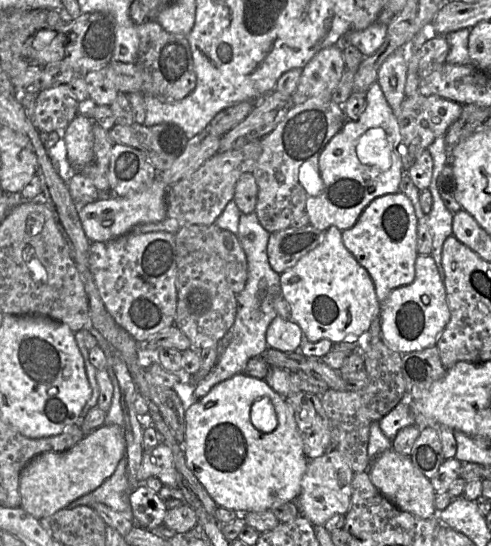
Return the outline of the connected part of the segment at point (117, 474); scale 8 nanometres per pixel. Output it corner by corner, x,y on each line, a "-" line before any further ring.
125,453
114,473
100,487
72,501
65,509
72,509
79,505
92,506
95,503
103,503
135,523
130,503
133,487
128,479
127,462

